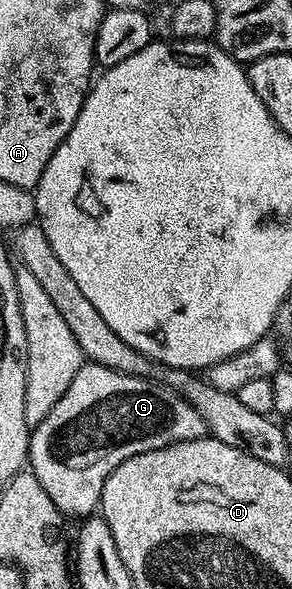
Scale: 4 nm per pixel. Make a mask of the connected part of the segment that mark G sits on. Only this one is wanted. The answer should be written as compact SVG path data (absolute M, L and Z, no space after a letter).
M83 362L82 368L72 377L72 385L64 389L64 397L52 405L52 409L31 430L28 438L28 467L44 485L48 497L63 516L86 517L102 502L104 481L128 457L148 453L152 449L167 447L180 441L207 438L208 430L204 417L165 383L140 375L125 375L108 369L99 363Z

